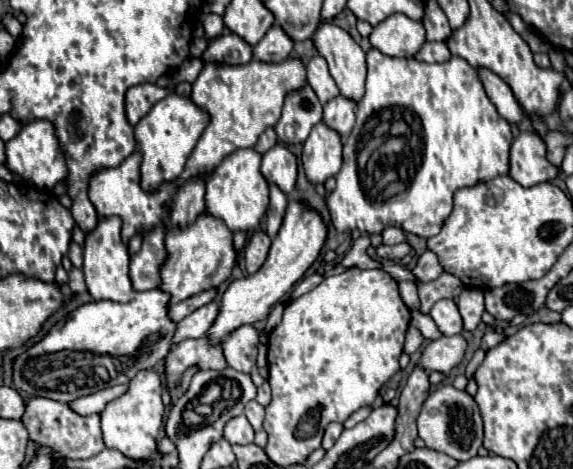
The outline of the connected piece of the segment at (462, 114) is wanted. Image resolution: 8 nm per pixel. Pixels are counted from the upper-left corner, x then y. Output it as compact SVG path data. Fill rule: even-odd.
M371 48L369 52L367 52L367 84L365 84L365 96L363 96L363 100L357 104L357 110L355 110L355 116L357 116L357 122L355 122L355 128L351 130L351 134L349 134L349 138L347 138L347 142L345 142L345 146L343 146L343 164L341 164L341 170L339 170L339 174L335 176L335 180L337 180L337 186L335 186L335 190L333 192L329 192L327 196L325 196L325 202L327 202L327 210L329 210L329 216L331 216L331 222L333 222L333 226L335 226L335 230L337 232L347 232L347 230L359 230L359 232L369 232L369 234L381 234L383 232L383 228L389 228L389 226L399 226L399 228L403 228L405 232L411 232L411 234L417 234L417 236L421 236L421 238L431 238L431 236L435 236L439 230L441 230L441 224L445 222L445 218L451 214L451 210L453 210L453 194L455 194L455 190L459 190L459 188L465 188L465 186L473 186L473 184L477 184L477 182L487 182L487 180L493 180L495 176L501 176L501 174L507 174L509 172L509 146L511 146L511 142L513 142L513 134L511 134L511 128L509 128L509 122L505 120L505 118L501 118L499 116L499 112L495 110L495 106L493 106L493 102L489 100L489 96L485 94L485 90L483 90L483 84L481 84L481 80L479 80L479 76L477 76L477 70L467 62L467 60L461 60L459 56L451 56L447 62L441 62L441 64L427 64L427 62L419 62L419 60L415 60L415 58L393 58L393 56L385 56L383 52L379 52L379 50L375 50L375 48ZM389 148L393 148L393 152L399 156L399 166L403 168L403 172L399 172L399 178L401 178L401 182L403 184L399 184L401 188L399 190L395 190L393 188L393 192L391 190L379 190L377 194L377 198L371 198L371 188L375 188L375 180L373 180L373 170L377 168L377 160L379 160L379 154L385 154Z

